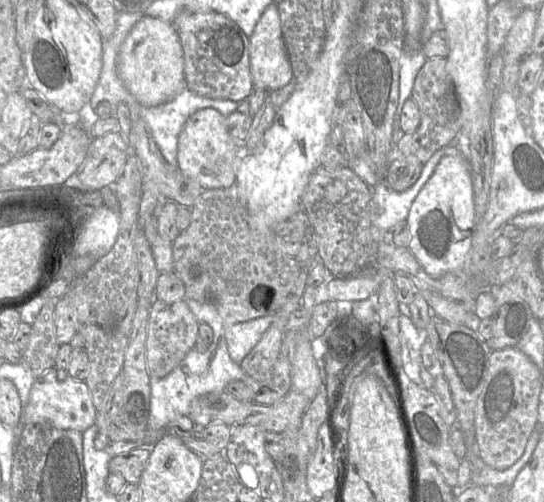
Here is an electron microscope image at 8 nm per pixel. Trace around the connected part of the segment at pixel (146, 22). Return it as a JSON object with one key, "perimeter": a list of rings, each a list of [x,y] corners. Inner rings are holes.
{"perimeter":[[[143,17],[120,47],[118,71],[128,91],[143,106],[158,106],[179,94],[186,87],[186,80],[183,50],[173,23]]]}

